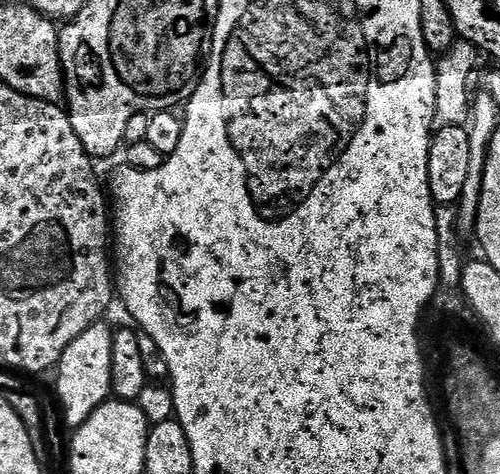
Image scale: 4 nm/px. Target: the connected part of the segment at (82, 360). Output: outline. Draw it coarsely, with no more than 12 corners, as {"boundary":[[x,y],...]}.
{"boundary":[[94,322],[57,367],[71,428],[112,397],[113,330]]}

